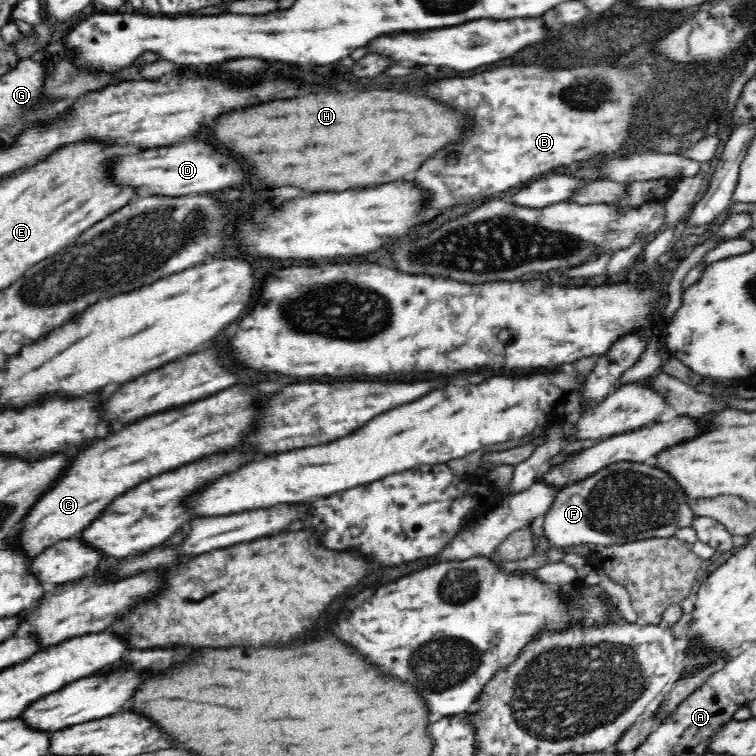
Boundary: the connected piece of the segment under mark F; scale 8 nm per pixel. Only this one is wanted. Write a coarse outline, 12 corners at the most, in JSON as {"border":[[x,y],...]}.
{"border":[[617,462],[557,492],[555,546],[670,538],[687,494],[660,468]]}

